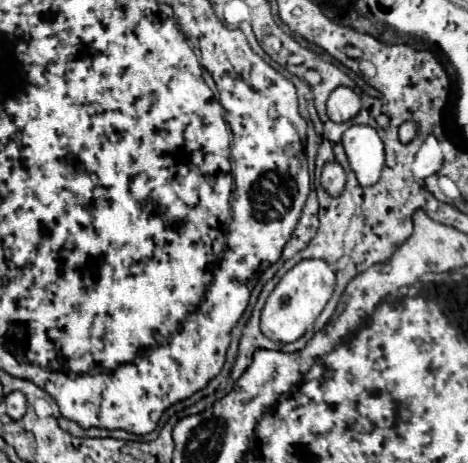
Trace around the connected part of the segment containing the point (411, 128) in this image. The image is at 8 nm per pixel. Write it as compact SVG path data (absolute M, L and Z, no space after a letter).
M412 120L404 122L404 124L400 126L400 142L402 142L402 144L408 144L414 136L416 136L416 124L414 124Z

